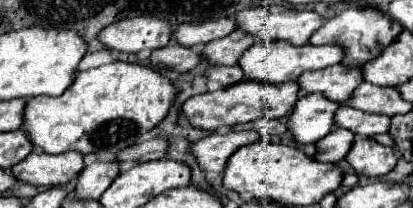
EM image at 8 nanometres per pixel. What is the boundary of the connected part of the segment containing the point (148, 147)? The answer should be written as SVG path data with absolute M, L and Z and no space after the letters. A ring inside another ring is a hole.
M157 137L157 139L149 139L149 141L143 141L143 143L137 143L133 147L127 147L119 155L115 155L115 161L119 161L119 163L157 161L157 159L165 157L165 149L167 149L167 139Z

